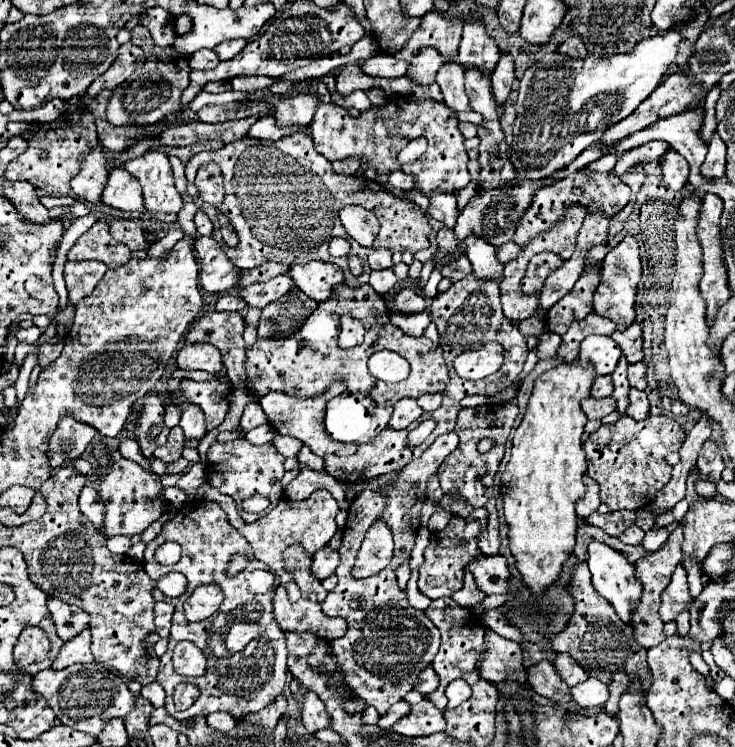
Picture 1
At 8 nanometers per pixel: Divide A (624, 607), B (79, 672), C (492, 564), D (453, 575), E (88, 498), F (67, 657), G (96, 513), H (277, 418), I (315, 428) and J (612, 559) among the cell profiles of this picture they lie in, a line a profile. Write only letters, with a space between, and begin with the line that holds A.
A J
B
C
D
E G
F
H I

